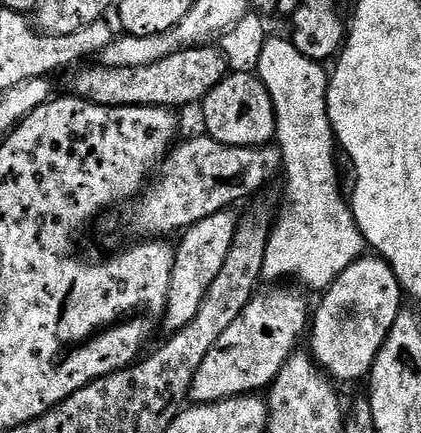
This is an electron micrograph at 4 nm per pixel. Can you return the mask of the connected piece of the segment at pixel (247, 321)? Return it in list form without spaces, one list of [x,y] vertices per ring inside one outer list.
[[[286,286],[257,291],[239,316],[212,344],[196,370],[187,397],[195,404],[239,397],[251,390],[249,382],[273,381],[295,351],[295,344],[310,320],[305,300]]]

